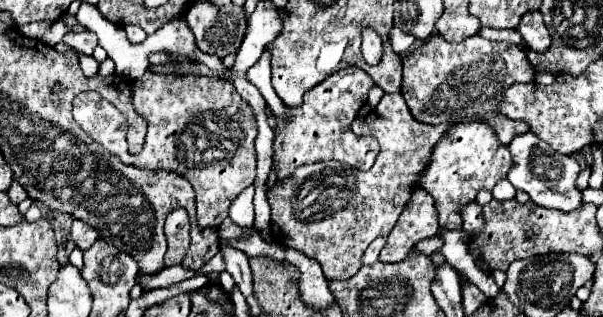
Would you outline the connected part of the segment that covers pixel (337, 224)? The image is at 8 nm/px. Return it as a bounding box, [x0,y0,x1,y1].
[268,93,450,281]

